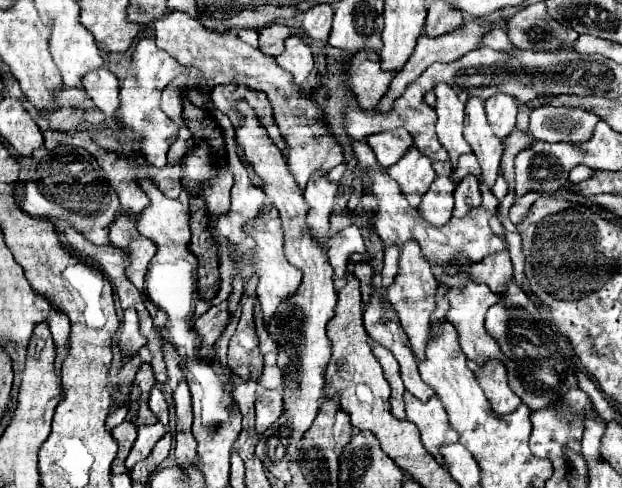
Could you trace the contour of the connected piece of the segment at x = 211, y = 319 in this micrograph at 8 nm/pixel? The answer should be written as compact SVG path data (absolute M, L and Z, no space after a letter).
M222 302L220 306L212 306L206 314L194 318L194 330L200 334L202 346L212 348L218 342L224 326L228 324L228 318L230 314L226 308L226 302Z

